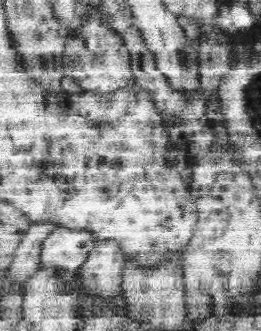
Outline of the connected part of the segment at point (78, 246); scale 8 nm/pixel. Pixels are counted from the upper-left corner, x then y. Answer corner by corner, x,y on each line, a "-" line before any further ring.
54,227
41,239
37,266
39,269
49,268
57,273
77,272
95,246
91,234

